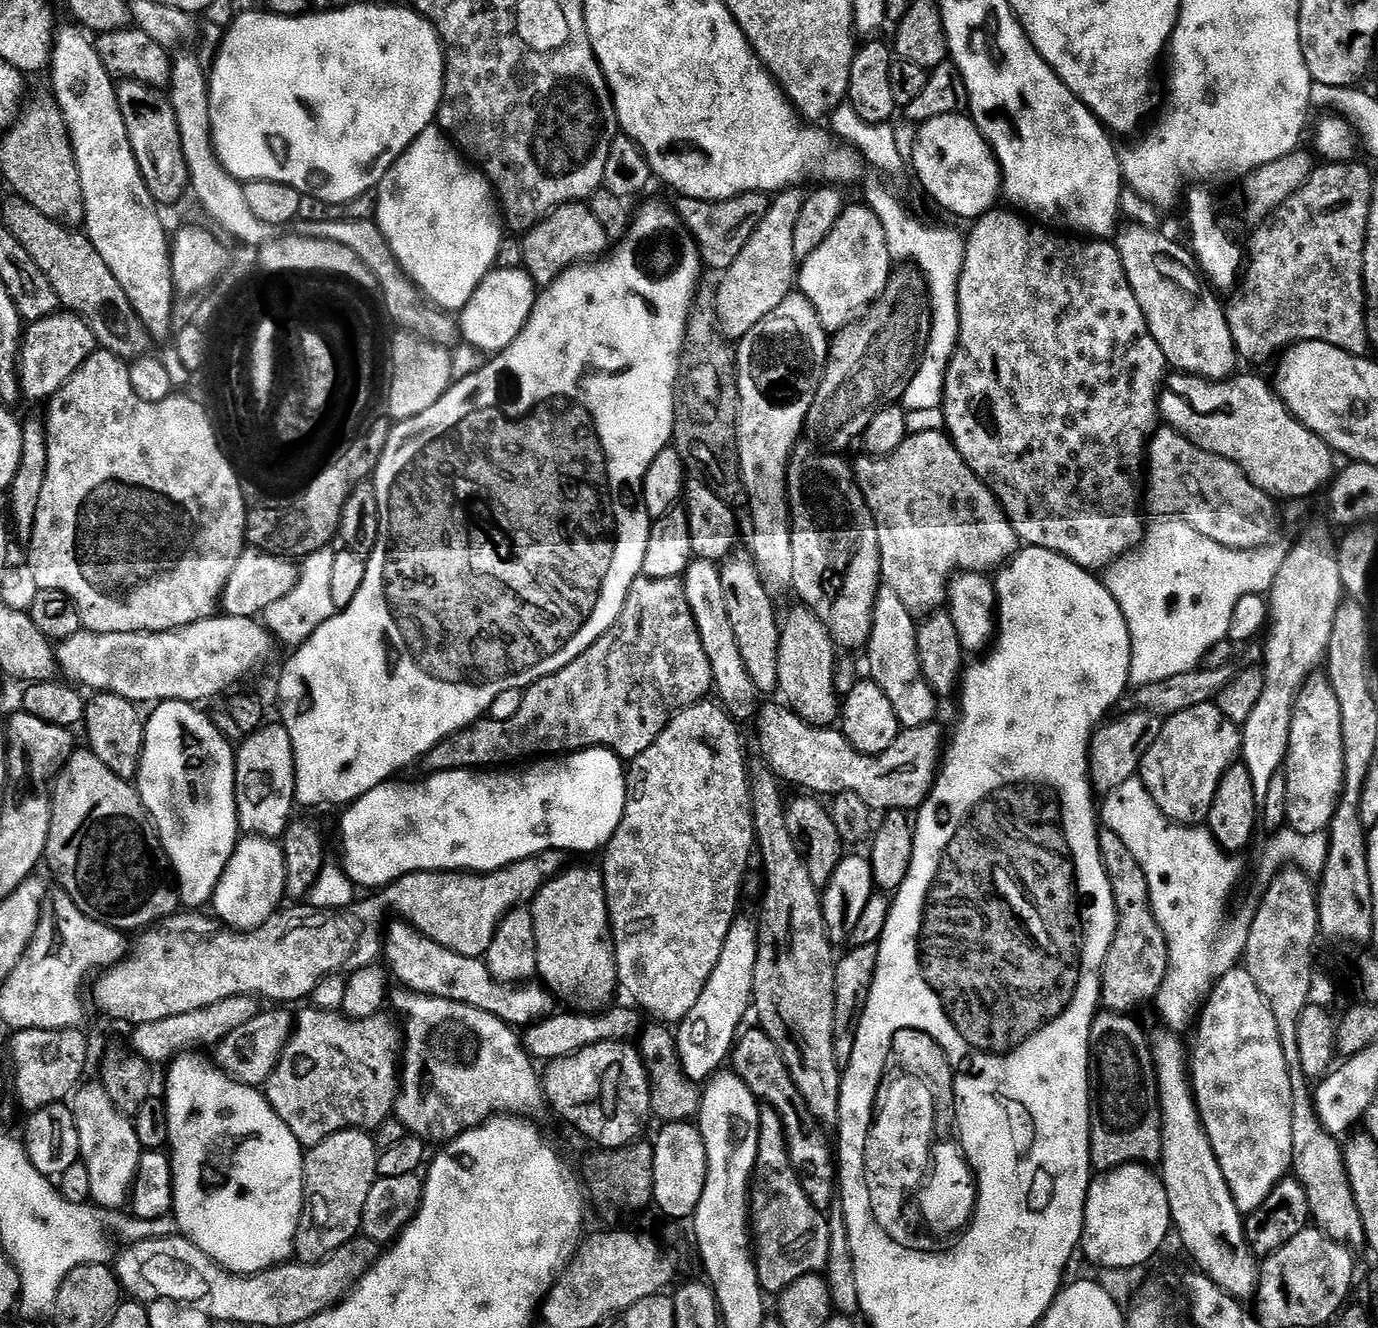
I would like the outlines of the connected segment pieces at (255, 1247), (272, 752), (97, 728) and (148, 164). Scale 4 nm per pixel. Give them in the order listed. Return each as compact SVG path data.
M184 1050L167 1065L168 1081L164 1084L162 1099L168 1119L168 1143L166 1151L172 1162L172 1211L179 1235L190 1241L202 1254L206 1254L213 1265L225 1272L237 1272L239 1276L253 1276L256 1272L267 1272L285 1263L293 1255L296 1231L304 1209L304 1154L305 1149L290 1134L290 1126L278 1118L274 1106L270 1106L267 1095L259 1087L242 1084L228 1075L219 1064L199 1056L196 1050Z
M265 722L253 729L239 741L236 748L236 813L240 815L240 830L244 834L271 837L272 820L293 819L292 808L296 799L296 767L294 766L294 746L290 742L290 734L283 723Z
M100 692L93 700L89 699L84 706L82 728L88 731L87 747L118 778L132 782L140 775L140 759L144 753L144 725L145 717L135 703L122 698L113 692Z
M121 80L116 85L118 106L122 110L122 122L126 122L126 134L130 134L130 146L142 170L142 178L155 198L157 205L172 204L189 191L188 168L179 136L178 118L169 97L163 91L149 88L147 84L133 80Z

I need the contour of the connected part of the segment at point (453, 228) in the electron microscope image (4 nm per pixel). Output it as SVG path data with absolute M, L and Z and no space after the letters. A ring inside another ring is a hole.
M430 126L414 138L412 145L397 160L387 165L375 189L375 196L374 222L380 227L380 233L396 255L397 262L407 272L408 279L433 305L440 308L448 306L452 312L463 310L484 275L497 267L500 243L504 240L504 232L500 229L502 212L488 177L465 159L448 133L438 126Z

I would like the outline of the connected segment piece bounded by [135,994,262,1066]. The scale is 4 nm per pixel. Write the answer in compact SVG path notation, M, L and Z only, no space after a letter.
M252 994L222 998L222 1002L214 1002L214 1006L193 1008L190 1014L178 1014L174 1018L154 1022L150 1025L152 1036L138 1041L135 1051L152 1061L153 1065L160 1066L160 1063L163 1065L171 1061L181 1050L196 1046L196 1043L219 1045L220 1041L225 1040L234 1030L238 1030L238 1026L246 1026L250 1018L262 1011L262 1004L259 1003L261 1001Z

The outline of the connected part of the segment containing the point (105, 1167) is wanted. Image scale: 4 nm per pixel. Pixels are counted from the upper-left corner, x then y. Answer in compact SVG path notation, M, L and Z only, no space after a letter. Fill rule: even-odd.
M81 1083L70 1097L74 1126L78 1126L80 1160L90 1174L92 1200L101 1209L120 1208L123 1204L125 1207L130 1200L132 1183L140 1171L142 1149L138 1142L136 1126L129 1117L118 1111L114 1102L110 1102L110 1094L106 1094L103 1084L88 1083Z

